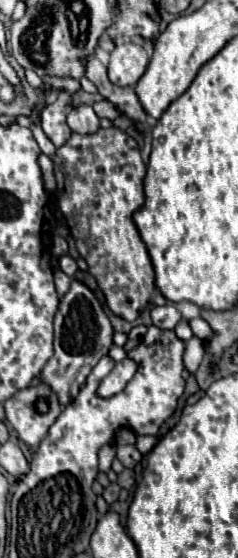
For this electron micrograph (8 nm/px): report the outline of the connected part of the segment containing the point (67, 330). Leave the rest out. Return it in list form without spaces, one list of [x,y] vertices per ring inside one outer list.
[[[72,280],[72,286],[60,300],[60,308],[54,318],[54,356],[42,370],[42,382],[50,384],[54,392],[58,392],[62,404],[68,404],[78,394],[90,370],[104,354],[108,354],[112,346],[112,334],[114,330],[110,326],[110,320],[104,314],[94,292],[86,284]]]

